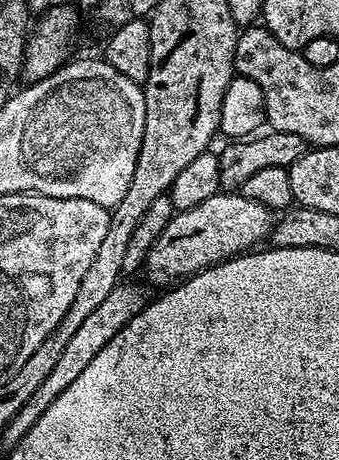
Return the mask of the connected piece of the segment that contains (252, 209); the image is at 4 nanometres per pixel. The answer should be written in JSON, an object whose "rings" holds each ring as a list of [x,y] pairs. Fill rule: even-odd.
{"rings":[[[218,191],[211,195],[211,199],[203,199],[199,207],[174,212],[167,227],[163,227],[163,235],[155,239],[145,257],[143,273],[153,281],[173,283],[178,279],[188,279],[195,273],[210,269],[212,265],[230,261],[260,246],[268,238],[274,224],[275,213],[269,206],[247,199],[240,191]]]}

